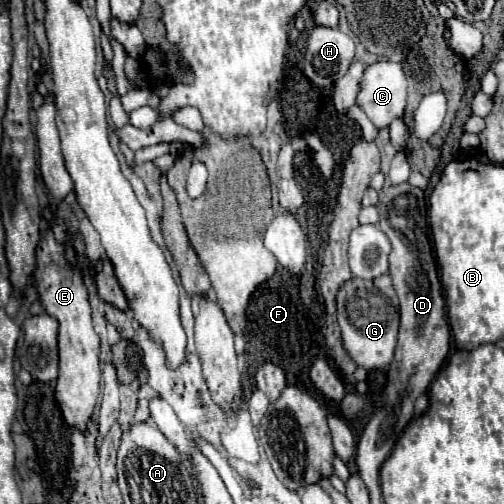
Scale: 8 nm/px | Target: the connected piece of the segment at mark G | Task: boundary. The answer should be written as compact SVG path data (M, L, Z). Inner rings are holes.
M381 274L373 280L353 276L349 282L341 284L335 302L341 340L345 342L345 350L349 350L349 356L357 362L357 366L363 366L367 370L389 366L393 360L399 330L399 300L391 286L391 276Z

